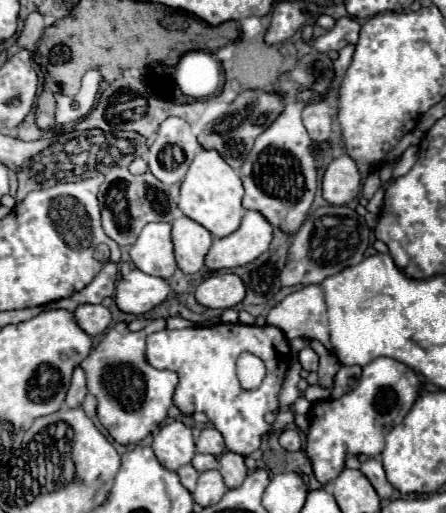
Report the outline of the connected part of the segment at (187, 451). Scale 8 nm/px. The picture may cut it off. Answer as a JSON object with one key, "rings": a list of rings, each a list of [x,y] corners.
{"rings":[[[167,422],[153,436],[151,444],[157,460],[167,470],[177,470],[183,464],[189,464],[195,454],[195,442],[191,430],[181,422]]]}

